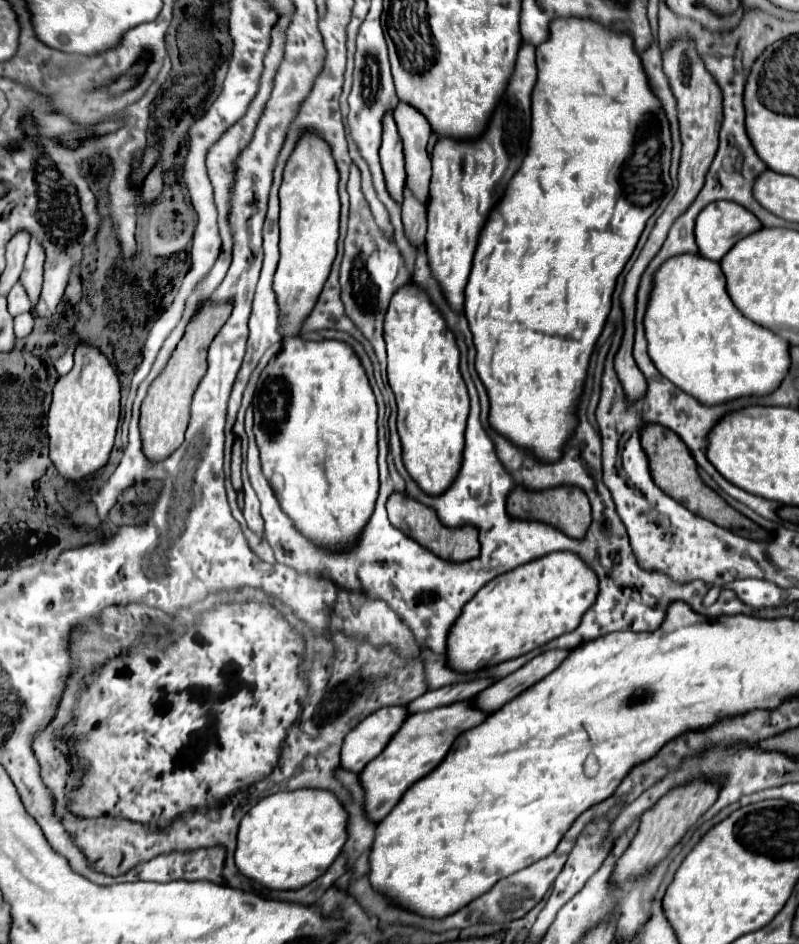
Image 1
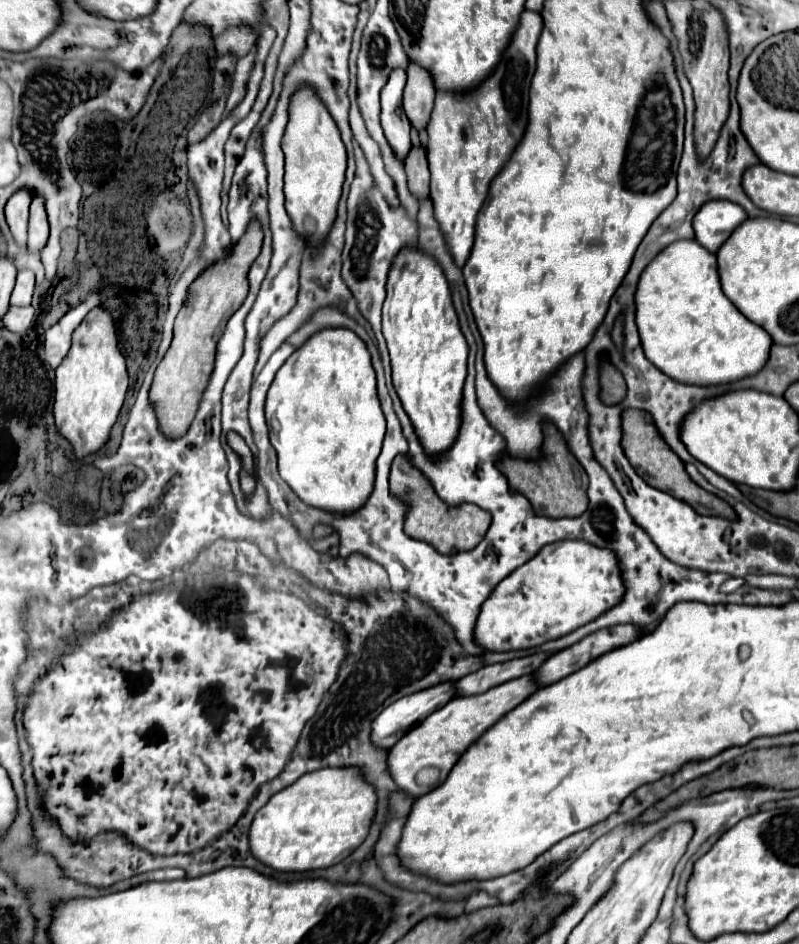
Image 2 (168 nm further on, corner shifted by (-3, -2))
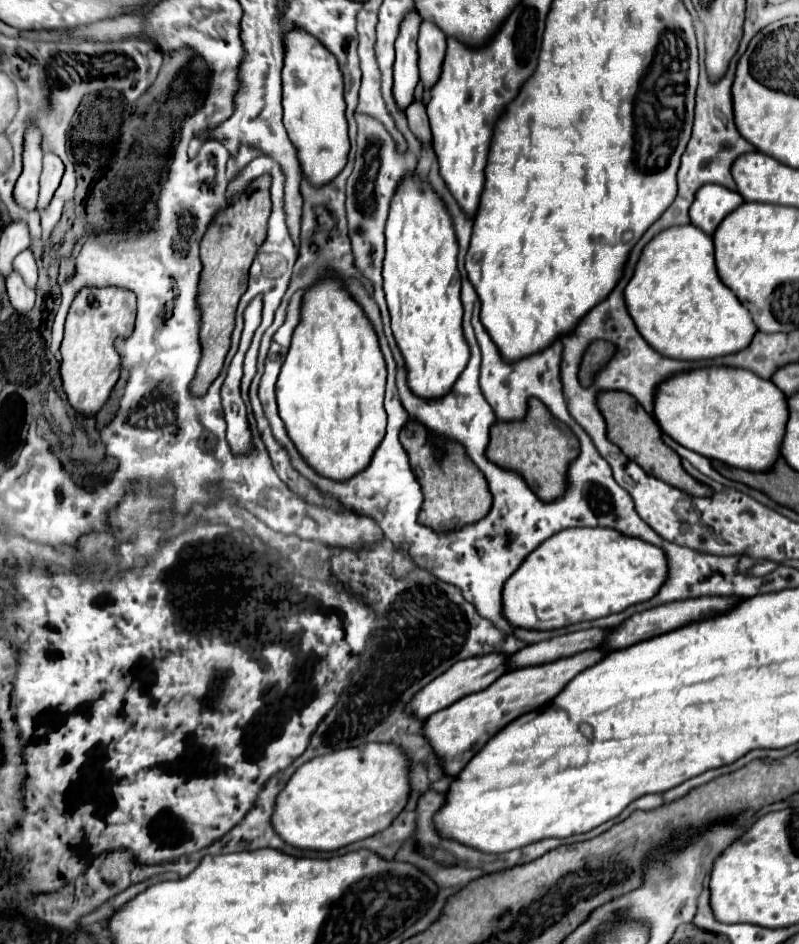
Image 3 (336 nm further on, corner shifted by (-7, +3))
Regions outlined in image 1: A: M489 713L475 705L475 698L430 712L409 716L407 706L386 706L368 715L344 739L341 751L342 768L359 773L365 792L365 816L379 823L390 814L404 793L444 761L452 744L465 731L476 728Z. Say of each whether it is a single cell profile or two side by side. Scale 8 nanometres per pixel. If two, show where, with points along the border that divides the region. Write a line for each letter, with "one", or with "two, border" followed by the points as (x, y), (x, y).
A: two, border (408, 715), (383, 749), (359, 774)

